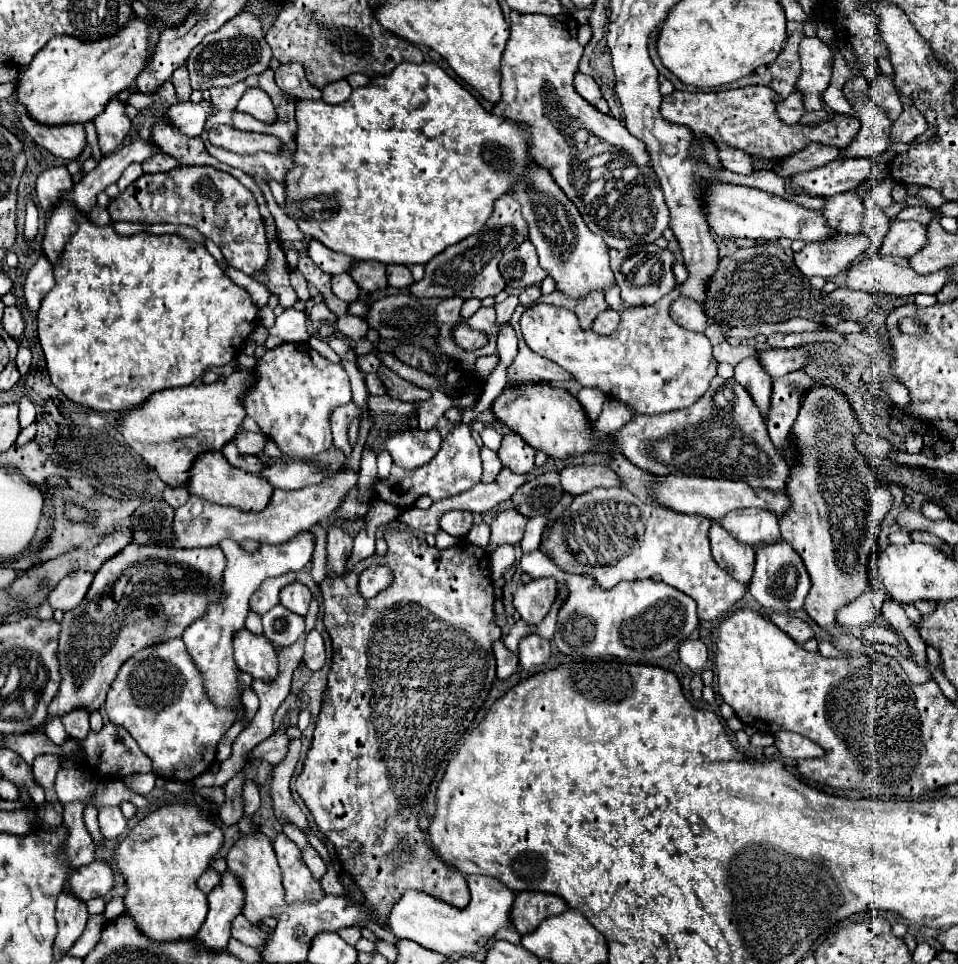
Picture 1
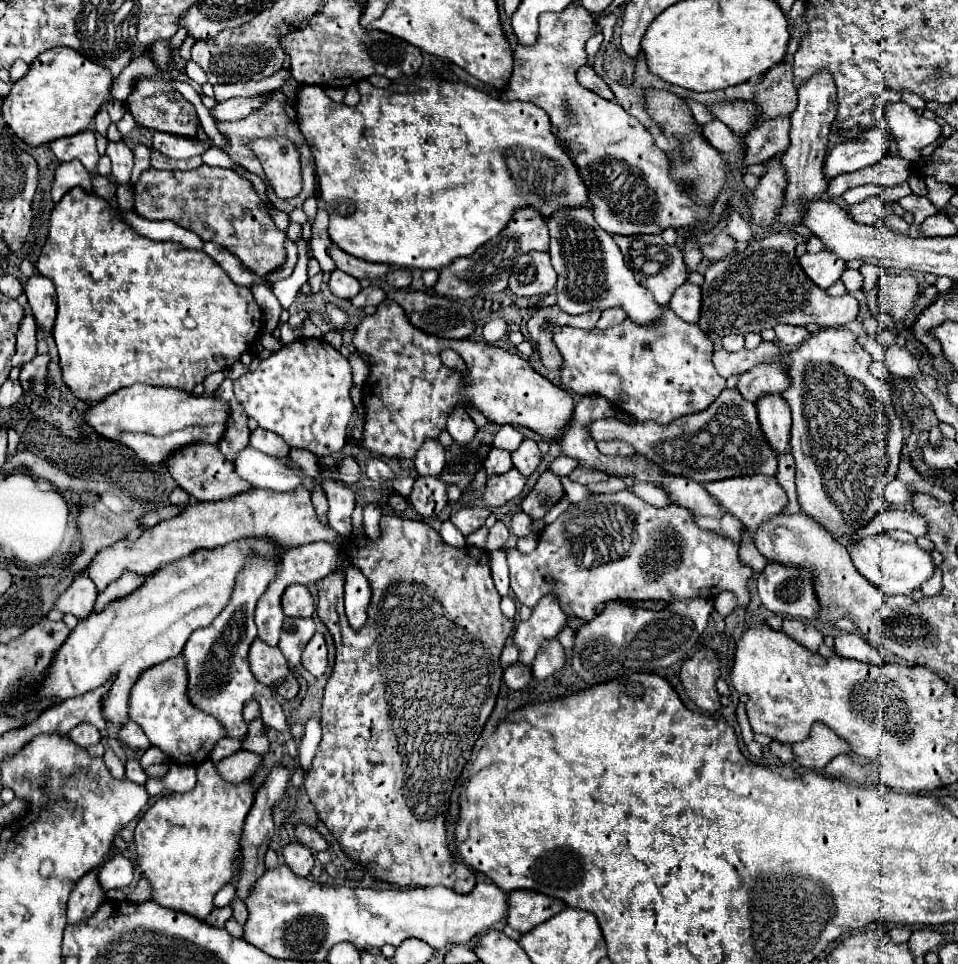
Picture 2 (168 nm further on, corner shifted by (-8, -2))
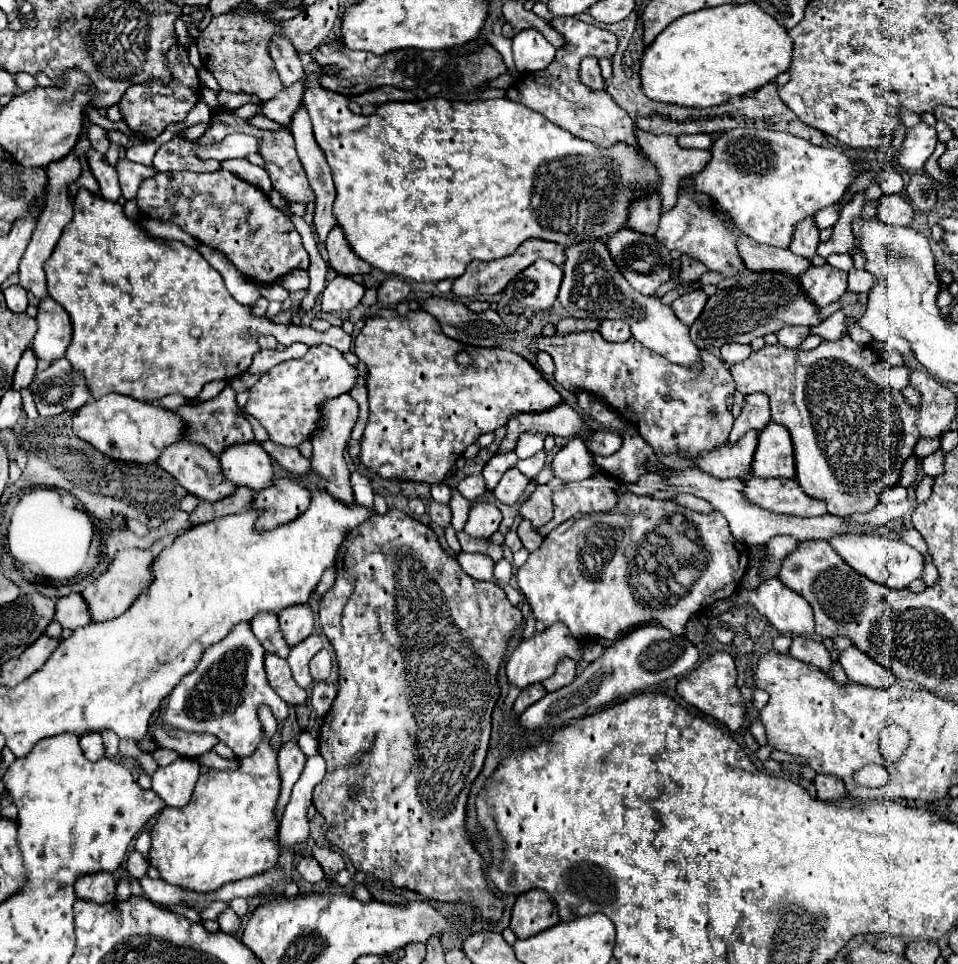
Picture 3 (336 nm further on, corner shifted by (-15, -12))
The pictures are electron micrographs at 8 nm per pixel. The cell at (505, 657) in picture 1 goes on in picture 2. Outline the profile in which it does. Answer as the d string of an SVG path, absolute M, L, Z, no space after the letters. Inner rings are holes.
M522 662L510 664L510 666L504 670L504 682L506 682L506 686L512 688L512 690L522 690L522 688L526 688L530 680L532 680L530 666L526 666L526 664L522 664Z

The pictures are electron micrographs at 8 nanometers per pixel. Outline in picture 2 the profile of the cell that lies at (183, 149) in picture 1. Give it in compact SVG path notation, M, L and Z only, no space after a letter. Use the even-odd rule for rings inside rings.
M158 40L152 44L152 54L154 60L158 64L158 68L162 70L160 78L144 78L136 84L134 92L130 94L130 98L126 100L128 110L132 112L132 116L136 118L136 122L144 128L156 130L156 132L168 132L168 134L176 134L176 136L184 136L190 140L198 140L198 128L202 128L200 118L196 114L196 108L184 100L174 88L172 88L172 80L166 74L166 64L168 64L168 40Z

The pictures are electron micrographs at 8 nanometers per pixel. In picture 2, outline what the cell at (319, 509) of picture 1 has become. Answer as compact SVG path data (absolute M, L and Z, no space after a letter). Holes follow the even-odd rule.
M304 486L288 494L280 494L274 490L254 488L248 494L238 494L236 498L224 502L190 502L182 508L178 516L156 524L142 532L142 536L134 542L120 540L108 548L104 548L88 566L88 576L94 580L98 590L104 590L112 580L116 580L124 570L132 570L136 574L152 574L160 566L180 560L184 556L194 554L198 548L212 550L218 546L226 546L240 538L268 538L276 546L284 550L304 546L310 542L332 542L338 534L320 524L316 518L316 510L310 500L310 492Z

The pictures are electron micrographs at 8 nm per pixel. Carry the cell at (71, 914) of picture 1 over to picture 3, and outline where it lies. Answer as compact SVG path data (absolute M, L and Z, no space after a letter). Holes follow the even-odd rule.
M97 872L97 874L85 874L75 880L75 892L83 900L93 902L111 902L115 900L115 886L117 880L111 872Z

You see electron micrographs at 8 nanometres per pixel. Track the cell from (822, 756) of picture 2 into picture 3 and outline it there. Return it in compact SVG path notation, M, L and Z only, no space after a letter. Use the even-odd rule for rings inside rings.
M817 774L817 778L813 782L817 788L817 798L823 802L839 802L839 800L847 798L847 788L845 788L843 780L839 780L837 776Z

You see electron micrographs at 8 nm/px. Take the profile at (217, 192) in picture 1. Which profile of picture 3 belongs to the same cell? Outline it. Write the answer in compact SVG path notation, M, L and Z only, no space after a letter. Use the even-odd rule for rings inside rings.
M223 168L211 174L157 172L139 186L137 204L147 216L173 222L201 244L225 254L239 272L259 284L277 282L295 268L309 268L309 254L293 222L271 206L265 192Z

